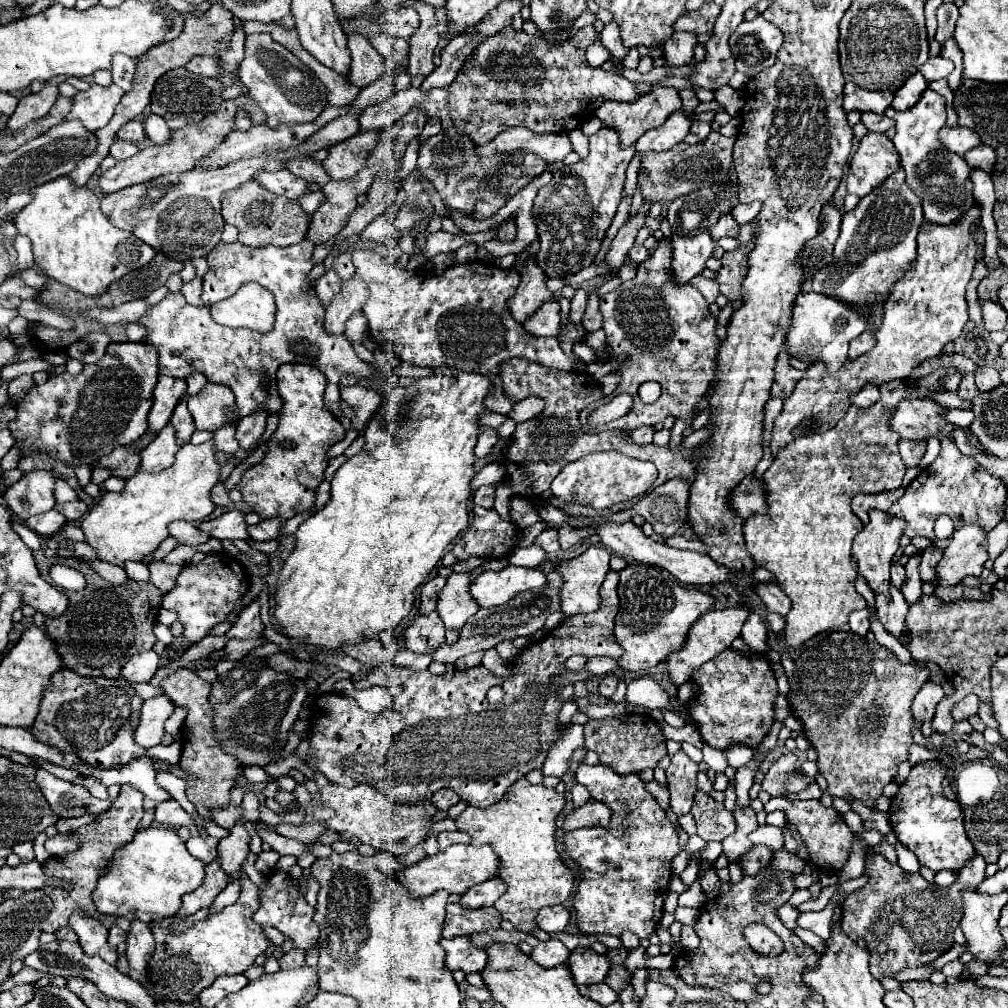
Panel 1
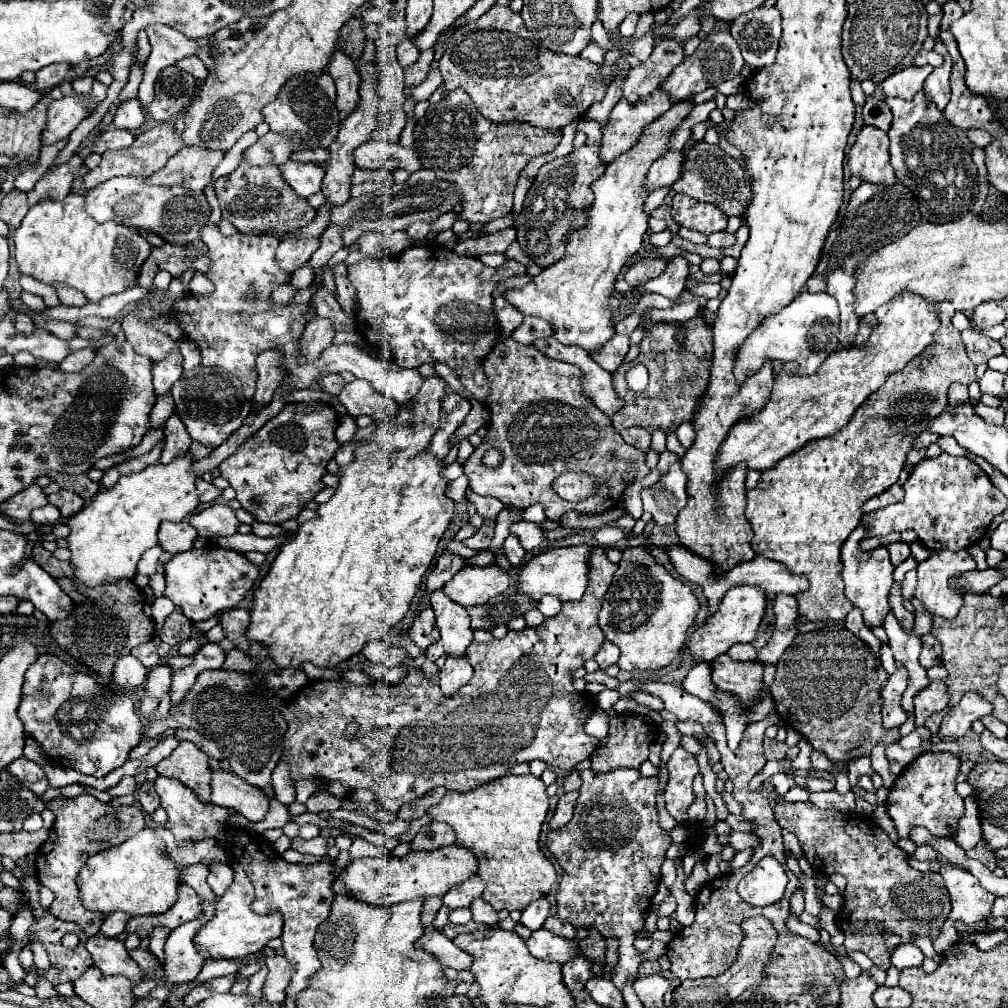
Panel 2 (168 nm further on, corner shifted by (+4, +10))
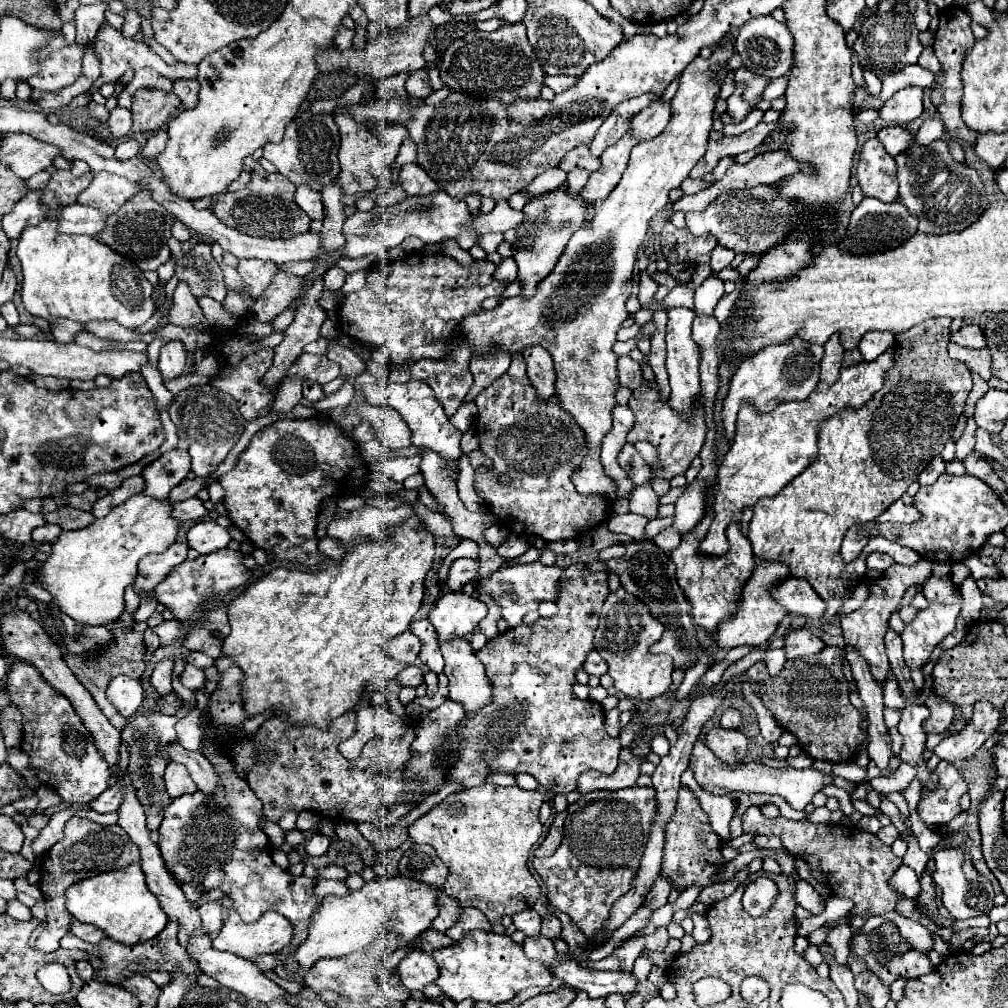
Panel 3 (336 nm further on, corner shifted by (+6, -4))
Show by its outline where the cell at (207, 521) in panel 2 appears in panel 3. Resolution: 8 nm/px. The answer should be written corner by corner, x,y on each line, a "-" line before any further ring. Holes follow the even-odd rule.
199,522
187,532
189,548
197,550
199,554
209,554
221,548
227,548
229,542
231,542
231,536
227,528
221,528
215,522

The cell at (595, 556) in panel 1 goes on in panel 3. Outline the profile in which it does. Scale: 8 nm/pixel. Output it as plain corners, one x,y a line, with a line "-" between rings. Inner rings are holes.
533,562
533,564
513,564
513,566
503,566
493,574
487,576
479,576
475,580
475,586
479,590
479,594
489,594
497,606
501,608
503,620
509,622
509,626
517,626
523,621
523,616
529,610
537,610
537,604
543,600
557,600
557,592
559,592
559,574
561,568
559,566
545,566
541,562

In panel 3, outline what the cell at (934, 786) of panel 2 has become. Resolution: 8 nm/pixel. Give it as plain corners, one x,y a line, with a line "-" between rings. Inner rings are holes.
941,760
935,772
941,778
937,790
923,792
919,802
919,818
931,828
949,824
961,812
959,798
967,792
967,782
951,762

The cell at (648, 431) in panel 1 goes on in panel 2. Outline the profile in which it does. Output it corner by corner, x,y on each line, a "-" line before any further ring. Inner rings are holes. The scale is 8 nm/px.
633,426
633,428
627,428
627,430
623,430
621,432
621,436
623,436
623,440
627,442
627,444
633,444
633,446
637,446
637,448
641,448
641,450
649,450
649,446
651,446
651,432
647,430
647,428
641,428
641,426

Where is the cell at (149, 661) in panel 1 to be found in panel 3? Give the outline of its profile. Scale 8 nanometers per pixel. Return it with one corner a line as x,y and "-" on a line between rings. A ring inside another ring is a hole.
117,676
107,688
107,698
123,718
129,718
143,702
143,686
139,680

